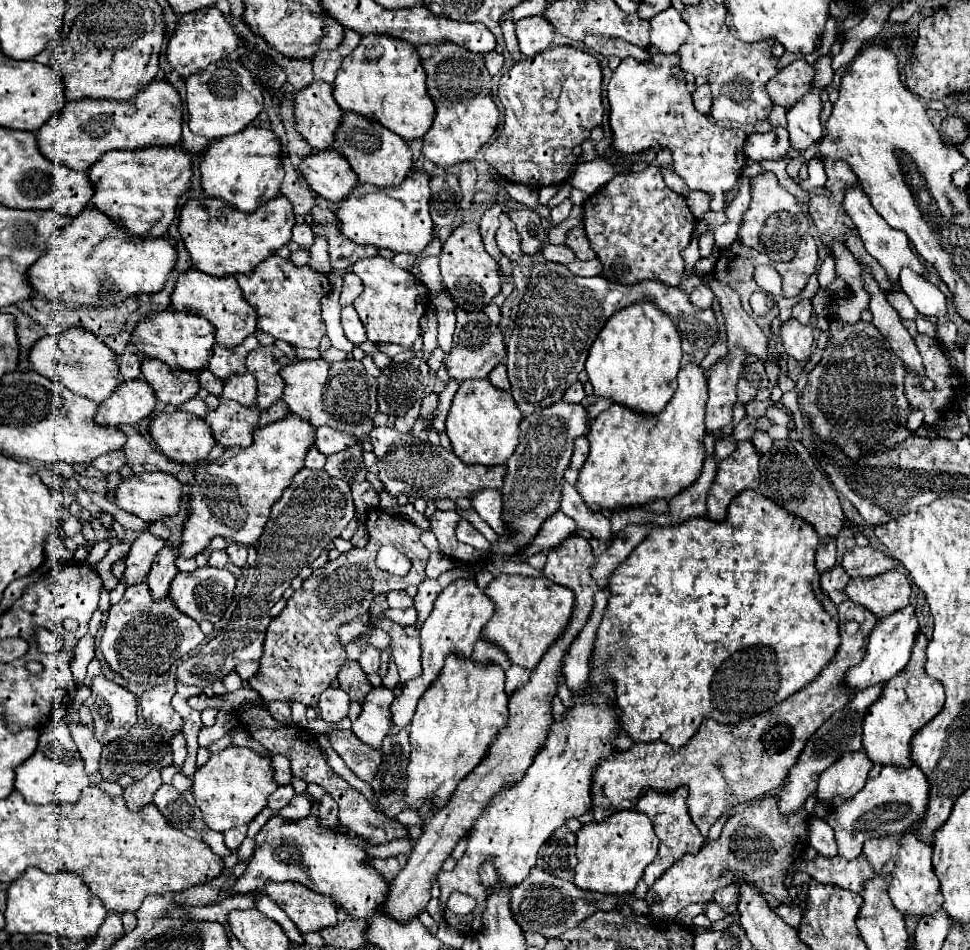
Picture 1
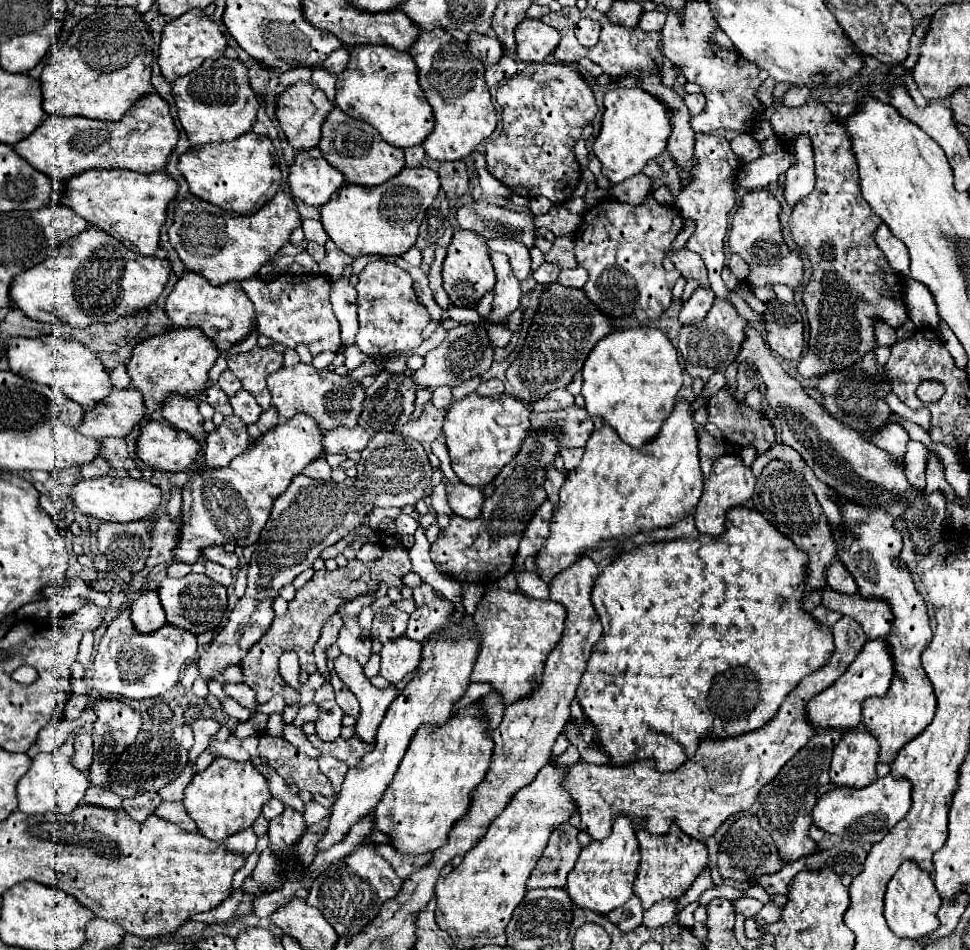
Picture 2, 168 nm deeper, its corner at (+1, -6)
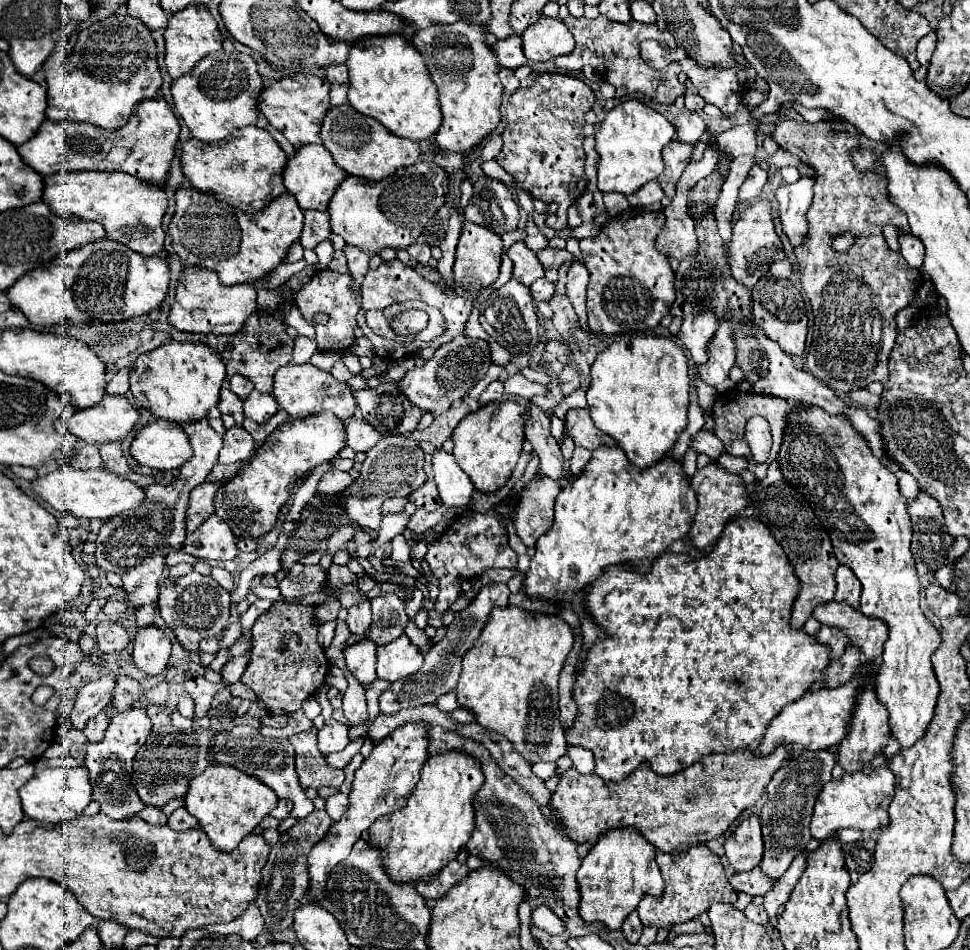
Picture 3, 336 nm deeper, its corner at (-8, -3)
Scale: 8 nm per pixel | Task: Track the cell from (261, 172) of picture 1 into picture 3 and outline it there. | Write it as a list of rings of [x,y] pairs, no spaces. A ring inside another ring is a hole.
[[[259,126],[235,130],[233,134],[229,134],[229,138],[225,138],[225,142],[215,144],[197,142],[191,138],[183,144],[181,164],[183,174],[189,178],[193,188],[205,194],[213,194],[215,198],[243,212],[255,214],[285,192],[283,170],[287,164],[287,156],[273,140],[273,136]]]

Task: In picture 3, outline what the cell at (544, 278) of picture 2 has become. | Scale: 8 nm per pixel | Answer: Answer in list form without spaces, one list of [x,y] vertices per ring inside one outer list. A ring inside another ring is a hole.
[[[539,278],[529,286],[529,290],[535,300],[547,300],[555,288],[553,288],[553,282],[549,282],[547,278]]]

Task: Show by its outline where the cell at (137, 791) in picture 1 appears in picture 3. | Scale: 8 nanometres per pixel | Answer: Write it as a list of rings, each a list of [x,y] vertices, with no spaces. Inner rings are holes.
[[[145,806],[139,816],[149,822],[149,824],[165,824],[167,822],[167,816],[163,814],[163,810],[159,806]]]

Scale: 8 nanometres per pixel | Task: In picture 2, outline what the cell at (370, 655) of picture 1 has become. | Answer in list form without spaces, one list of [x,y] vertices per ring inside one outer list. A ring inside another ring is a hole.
[[[342,617],[344,625],[338,633],[338,647],[344,655],[354,657],[360,661],[360,665],[368,663],[368,657],[372,655],[372,643],[368,637],[368,631],[358,623],[358,617]]]

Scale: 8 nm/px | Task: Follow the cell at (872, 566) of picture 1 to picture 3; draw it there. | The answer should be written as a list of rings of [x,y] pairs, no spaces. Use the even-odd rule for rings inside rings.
[[[839,566],[837,574],[835,574],[835,580],[837,580],[835,600],[837,602],[847,602],[849,606],[858,608],[862,587],[857,576],[847,566]]]

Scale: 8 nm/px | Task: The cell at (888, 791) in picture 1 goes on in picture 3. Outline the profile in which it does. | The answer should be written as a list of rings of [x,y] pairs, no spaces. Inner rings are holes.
[[[887,764],[873,768],[871,774],[857,772],[857,774],[843,774],[841,780],[831,780],[825,784],[817,798],[817,806],[811,818],[811,834],[817,840],[825,840],[837,830],[855,828],[865,834],[877,834],[885,826],[889,826],[887,806],[895,794],[895,776]]]

